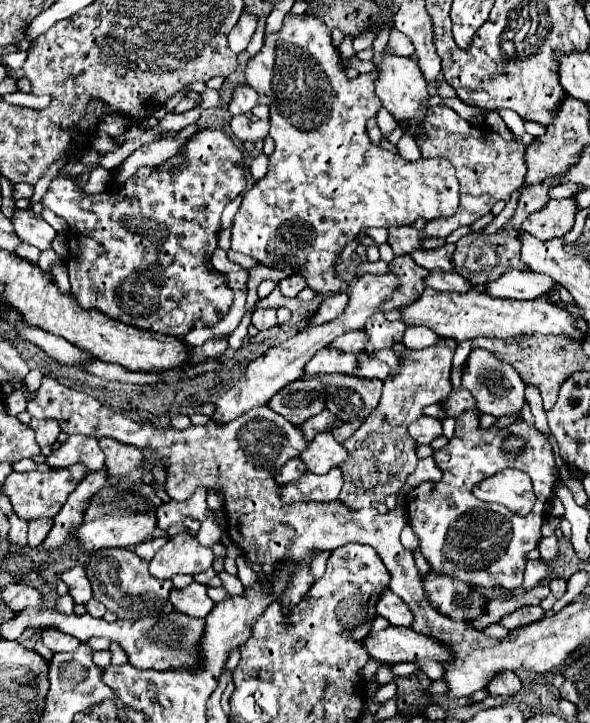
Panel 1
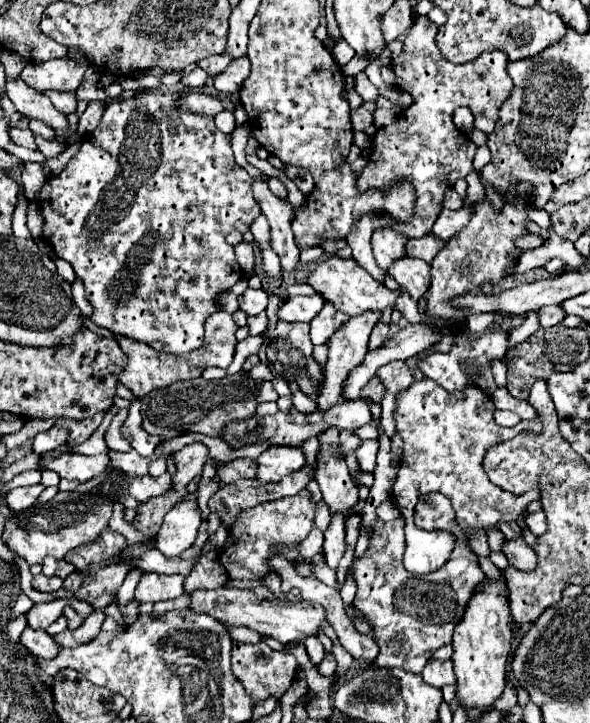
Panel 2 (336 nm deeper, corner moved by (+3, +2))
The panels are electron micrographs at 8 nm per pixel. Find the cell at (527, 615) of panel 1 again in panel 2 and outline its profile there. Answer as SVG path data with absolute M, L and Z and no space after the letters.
M436 492L422 496L416 504L416 526L428 532L448 530L456 536L456 546L448 562L436 572L412 576L412 572L406 572L402 566L406 550L404 520L380 520L370 536L366 554L354 566L358 584L354 606L360 608L374 626L374 640L380 646L376 664L382 668L402 668L406 672L420 674L436 648L452 644L454 628L462 620L472 594L482 586L486 574L478 564L478 556L468 546L466 534L458 530L454 510L446 496Z

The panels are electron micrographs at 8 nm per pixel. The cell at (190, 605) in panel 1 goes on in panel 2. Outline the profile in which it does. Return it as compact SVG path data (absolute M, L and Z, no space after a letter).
M148 572L142 576L142 580L136 586L136 600L140 602L162 602L162 600L172 600L184 594L184 576L180 574L154 574Z

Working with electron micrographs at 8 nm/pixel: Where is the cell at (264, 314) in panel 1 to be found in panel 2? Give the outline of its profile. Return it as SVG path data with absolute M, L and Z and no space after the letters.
M248 288L240 296L240 310L244 310L248 316L256 316L256 314L264 312L266 306L268 306L268 294L262 288L260 290Z

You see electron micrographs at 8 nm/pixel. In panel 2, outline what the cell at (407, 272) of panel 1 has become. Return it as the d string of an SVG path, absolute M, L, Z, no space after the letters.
M380 228L372 234L372 248L374 248L374 258L378 266L388 272L390 262L396 262L396 258L406 256L406 236L392 230L392 228Z

